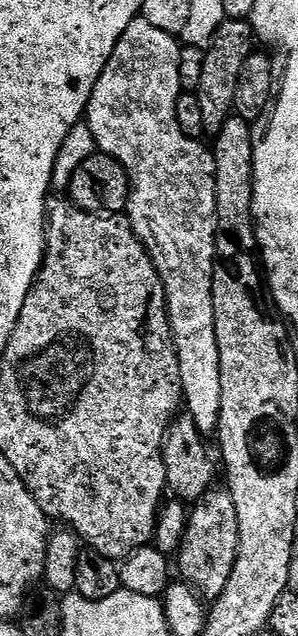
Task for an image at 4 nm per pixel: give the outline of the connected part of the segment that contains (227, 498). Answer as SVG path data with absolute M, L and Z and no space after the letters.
M213 488L191 507L188 527L180 549L174 558L174 566L185 583L191 586L201 599L214 600L222 596L240 547L238 532L238 508L234 508L234 496L227 488Z

